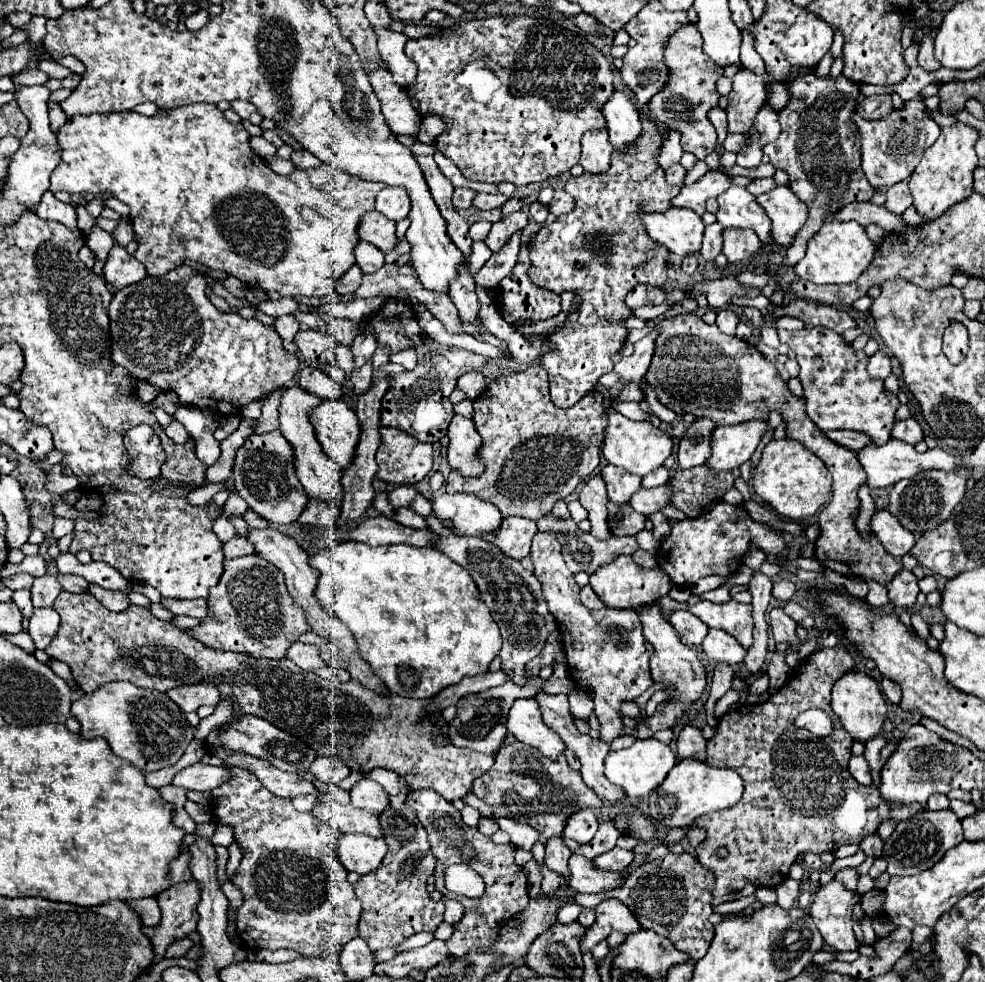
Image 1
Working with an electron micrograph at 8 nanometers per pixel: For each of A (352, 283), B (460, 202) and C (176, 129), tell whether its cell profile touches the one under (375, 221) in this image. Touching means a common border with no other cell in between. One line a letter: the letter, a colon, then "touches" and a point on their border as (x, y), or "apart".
A: apart
B: apart
C: touches (360, 221)

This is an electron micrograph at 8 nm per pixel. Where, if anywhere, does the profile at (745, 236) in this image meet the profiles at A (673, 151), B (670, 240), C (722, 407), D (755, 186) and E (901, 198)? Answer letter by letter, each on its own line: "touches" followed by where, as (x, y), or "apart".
A: apart
B: apart
C: apart
D: apart
E: apart

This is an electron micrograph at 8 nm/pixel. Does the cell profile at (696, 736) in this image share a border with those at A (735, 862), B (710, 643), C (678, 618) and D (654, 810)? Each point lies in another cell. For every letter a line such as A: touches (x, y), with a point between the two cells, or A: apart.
A: touches (705, 750)
B: apart
C: apart
D: touches (692, 758)

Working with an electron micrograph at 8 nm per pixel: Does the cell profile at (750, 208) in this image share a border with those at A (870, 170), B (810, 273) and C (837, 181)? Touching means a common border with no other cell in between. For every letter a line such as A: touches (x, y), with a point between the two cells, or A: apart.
A: apart
B: apart
C: apart

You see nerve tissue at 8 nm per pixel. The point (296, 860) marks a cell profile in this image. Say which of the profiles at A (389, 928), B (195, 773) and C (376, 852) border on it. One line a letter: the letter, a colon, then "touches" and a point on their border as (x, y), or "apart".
A: touches (361, 909)
B: touches (224, 781)
C: touches (338, 854)

